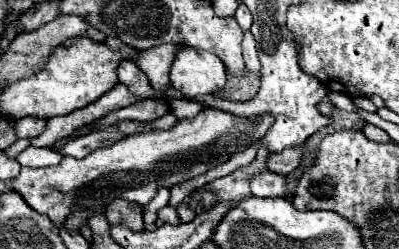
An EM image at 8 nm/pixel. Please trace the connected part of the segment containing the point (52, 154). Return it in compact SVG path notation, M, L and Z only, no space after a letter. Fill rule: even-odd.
M29 146L25 148L19 156L17 156L17 162L21 166L31 166L31 168L39 168L39 166L53 166L53 164L59 164L61 162L61 154L51 150L51 148L35 148L35 146Z

